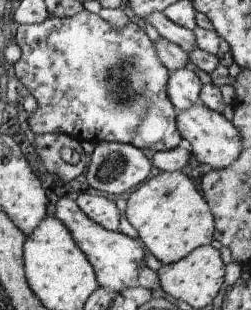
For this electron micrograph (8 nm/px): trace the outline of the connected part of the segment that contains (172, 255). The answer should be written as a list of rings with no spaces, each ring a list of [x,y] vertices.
[[[163,171],[140,185],[126,200],[124,214],[138,232],[144,248],[159,262],[172,264],[188,256],[202,245],[210,245],[212,234],[216,234],[216,219],[212,218],[212,207],[196,190],[192,180],[182,171]]]

